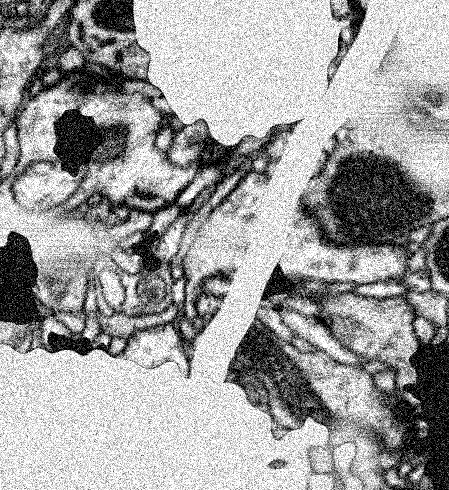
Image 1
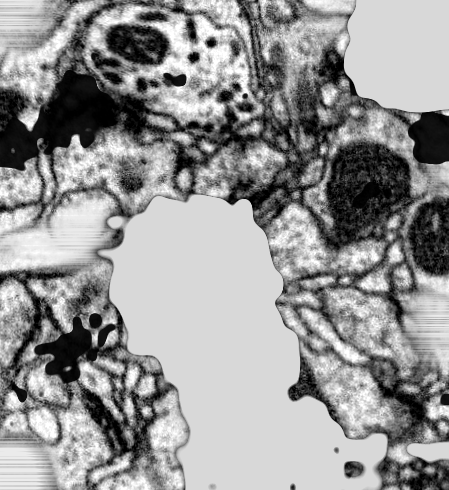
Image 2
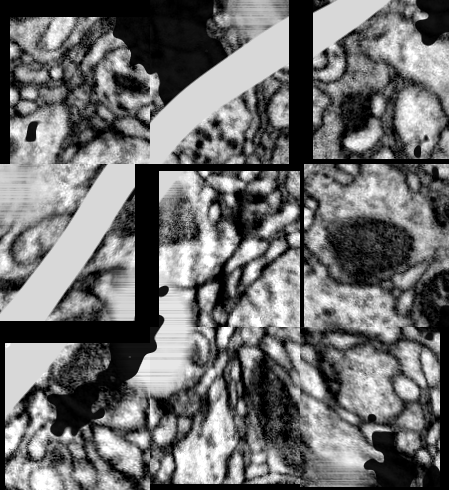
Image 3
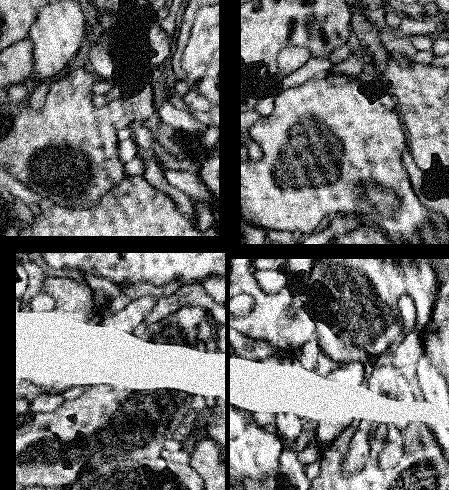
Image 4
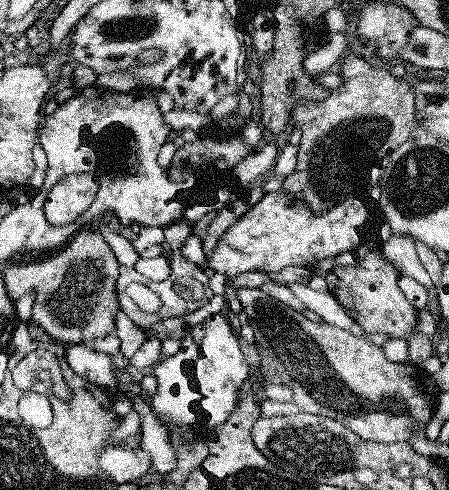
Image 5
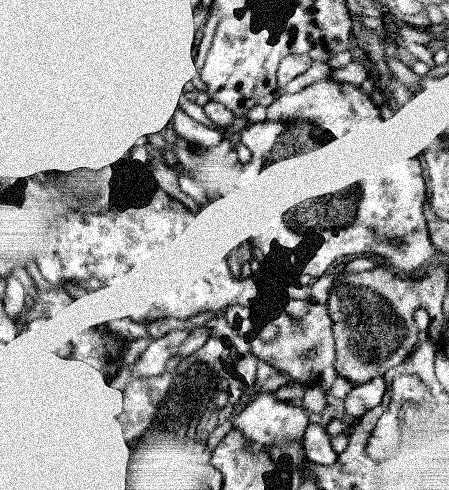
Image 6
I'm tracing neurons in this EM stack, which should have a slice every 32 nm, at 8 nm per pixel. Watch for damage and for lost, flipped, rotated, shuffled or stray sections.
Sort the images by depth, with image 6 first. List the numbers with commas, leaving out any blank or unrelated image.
6, 4, 3, 5, 1, 2

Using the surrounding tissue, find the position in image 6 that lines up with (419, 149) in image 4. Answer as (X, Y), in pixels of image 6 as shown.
(438, 197)

